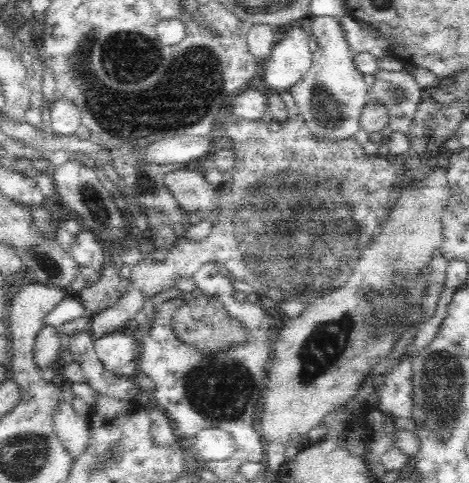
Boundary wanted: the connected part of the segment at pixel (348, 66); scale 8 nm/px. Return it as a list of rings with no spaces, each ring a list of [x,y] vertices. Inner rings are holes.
[[[311,16],[312,37],[318,43],[318,50],[312,51],[312,64],[304,74],[303,79],[292,85],[291,93],[295,103],[306,121],[306,126],[312,131],[314,137],[320,139],[347,139],[352,138],[355,132],[360,129],[360,116],[367,102],[369,86],[364,81],[364,75],[354,65],[353,53],[349,50],[344,27],[340,25],[340,19],[335,16]]]

